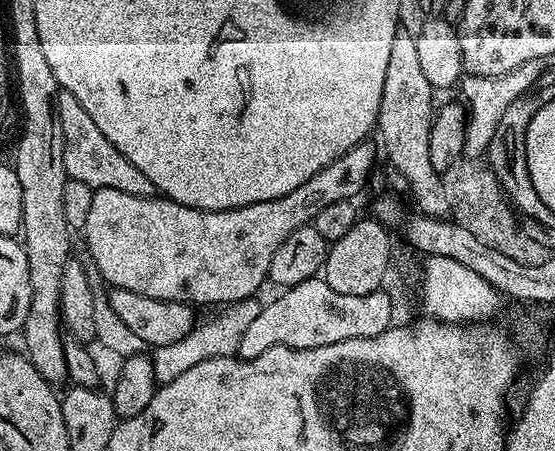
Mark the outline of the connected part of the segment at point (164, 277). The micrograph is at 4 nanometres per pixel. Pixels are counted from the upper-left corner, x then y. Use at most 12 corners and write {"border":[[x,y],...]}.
{"border":[[362,142],[271,202],[200,212],[98,188],[83,229],[102,281],[232,306],[287,234],[357,198]]}

